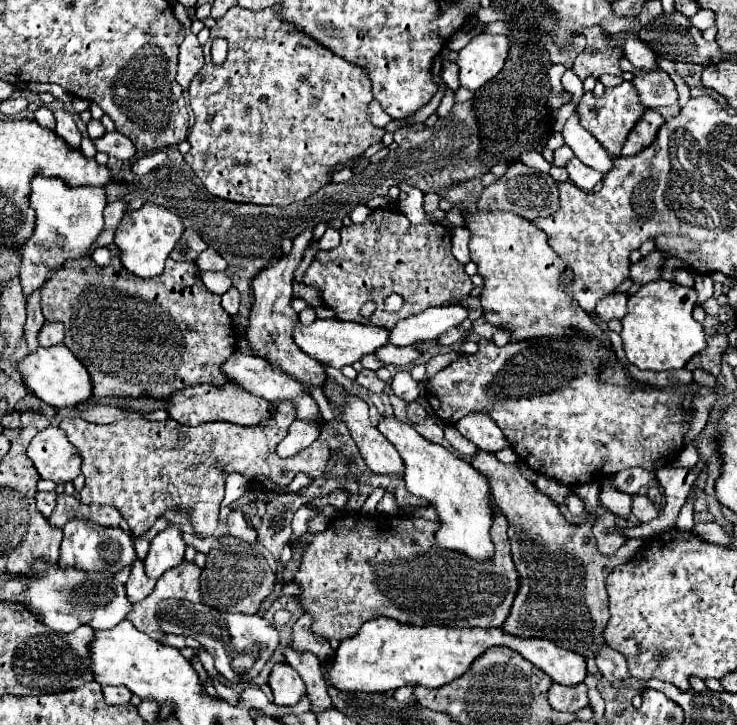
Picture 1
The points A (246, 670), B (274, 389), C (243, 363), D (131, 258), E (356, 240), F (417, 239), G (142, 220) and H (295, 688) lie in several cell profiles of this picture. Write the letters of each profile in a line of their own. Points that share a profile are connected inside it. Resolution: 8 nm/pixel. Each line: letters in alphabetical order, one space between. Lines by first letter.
A
B C
D G
E F
H

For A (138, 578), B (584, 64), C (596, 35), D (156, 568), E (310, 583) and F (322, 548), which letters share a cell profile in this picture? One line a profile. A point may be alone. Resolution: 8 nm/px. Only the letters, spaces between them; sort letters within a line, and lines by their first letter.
A
B C
D
E F

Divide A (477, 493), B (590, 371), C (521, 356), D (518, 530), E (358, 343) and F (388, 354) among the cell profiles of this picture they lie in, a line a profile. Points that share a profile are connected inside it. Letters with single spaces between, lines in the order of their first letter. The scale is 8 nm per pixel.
A
B C
D
E
F

